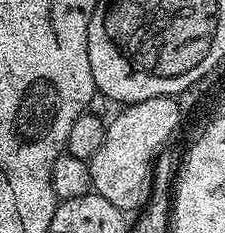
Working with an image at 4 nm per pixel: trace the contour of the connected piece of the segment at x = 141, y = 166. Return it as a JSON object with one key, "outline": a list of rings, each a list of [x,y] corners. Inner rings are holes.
{"outline":[[[153,97],[143,101],[131,101],[108,122],[104,144],[100,151],[90,160],[90,170],[94,180],[93,192],[99,193],[112,207],[121,209],[123,214],[130,215],[141,210],[150,200],[154,189],[155,161],[167,148],[170,136],[179,132],[178,121],[183,115],[174,97]]]}

